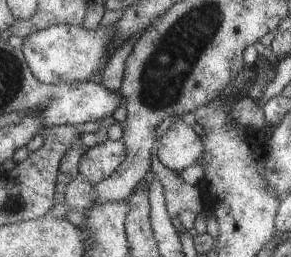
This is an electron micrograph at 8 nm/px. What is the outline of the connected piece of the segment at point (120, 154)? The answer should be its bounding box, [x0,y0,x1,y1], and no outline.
[79,139,127,185]

